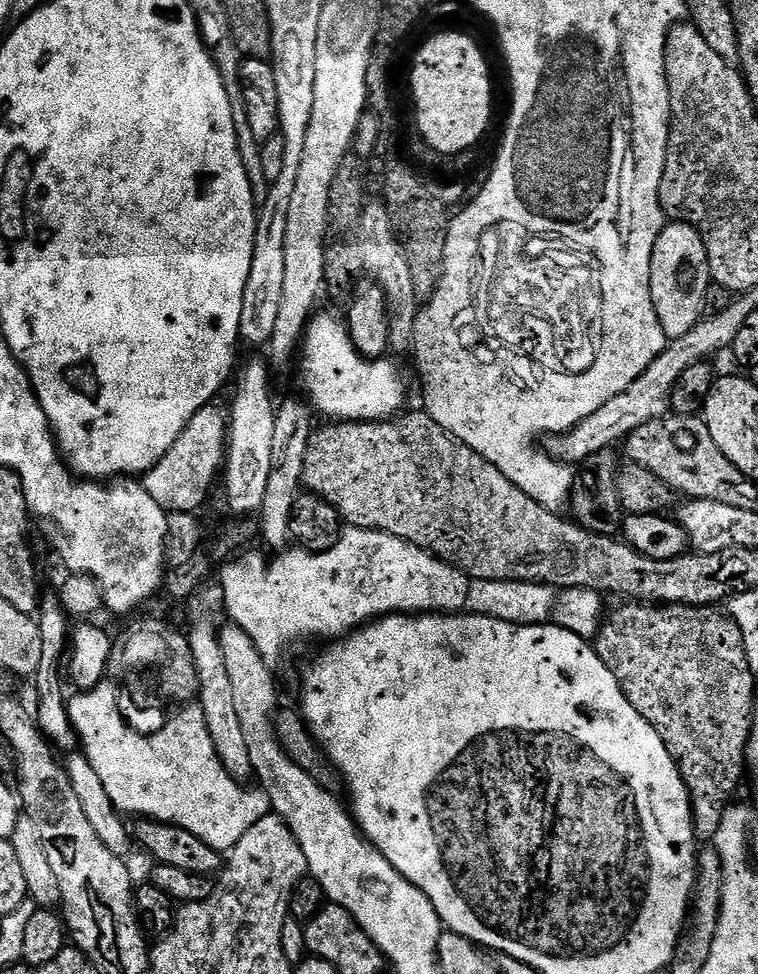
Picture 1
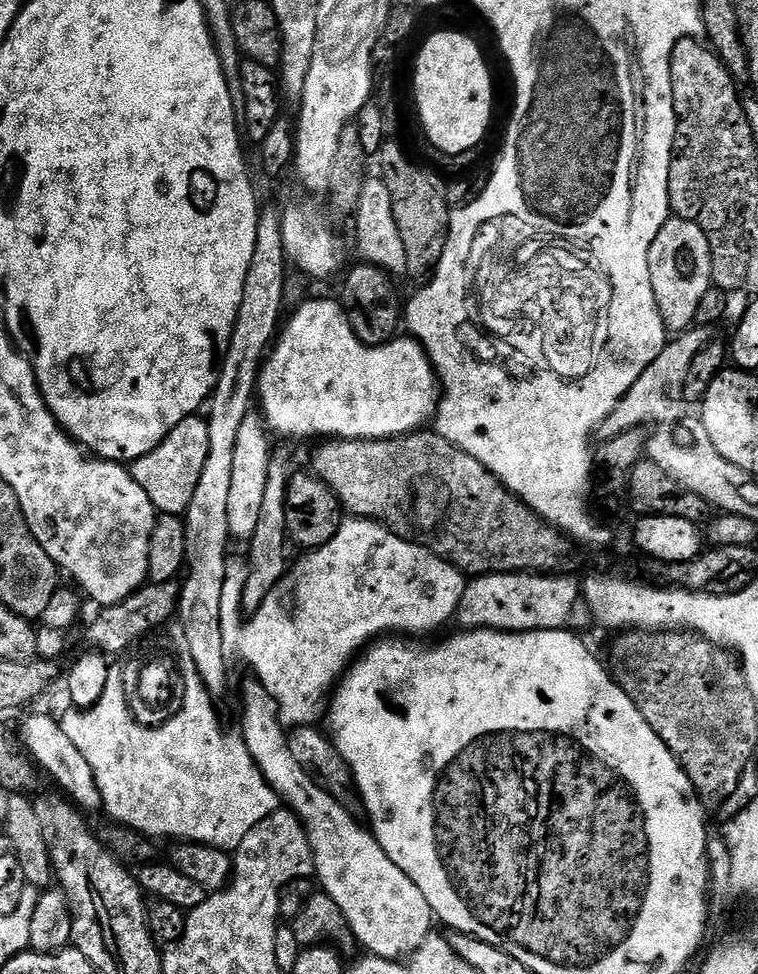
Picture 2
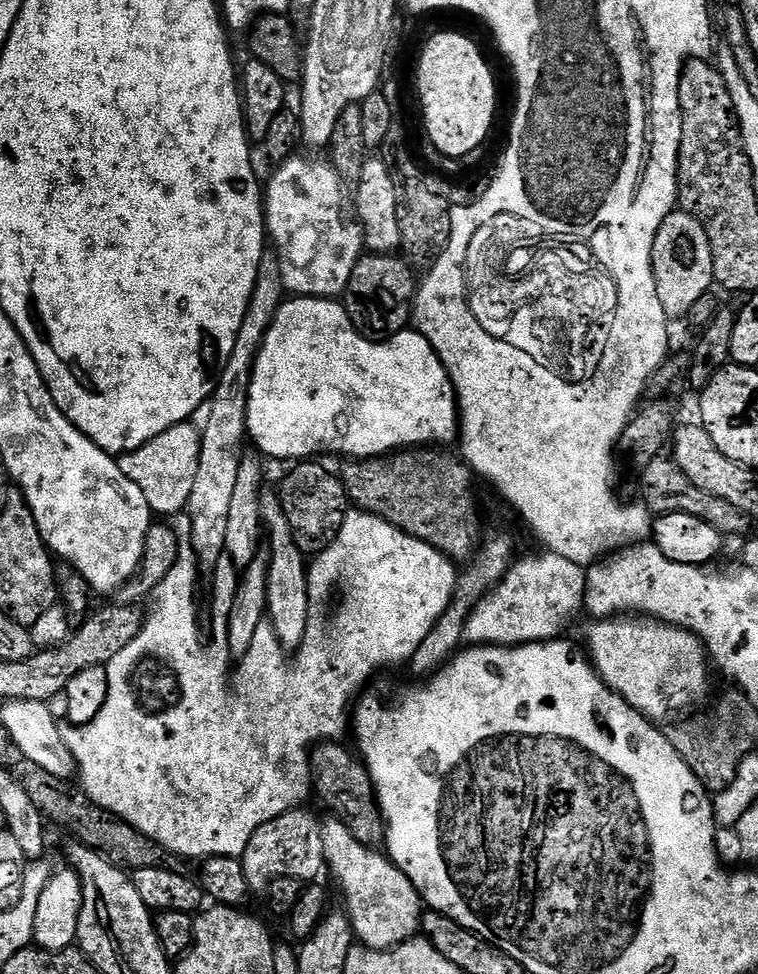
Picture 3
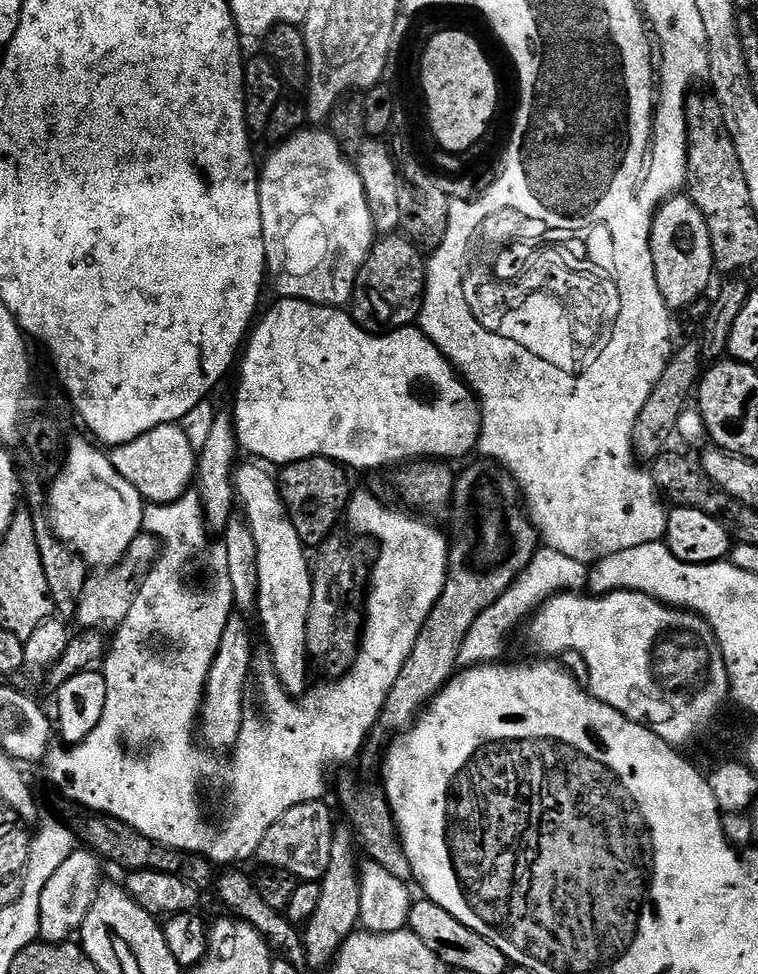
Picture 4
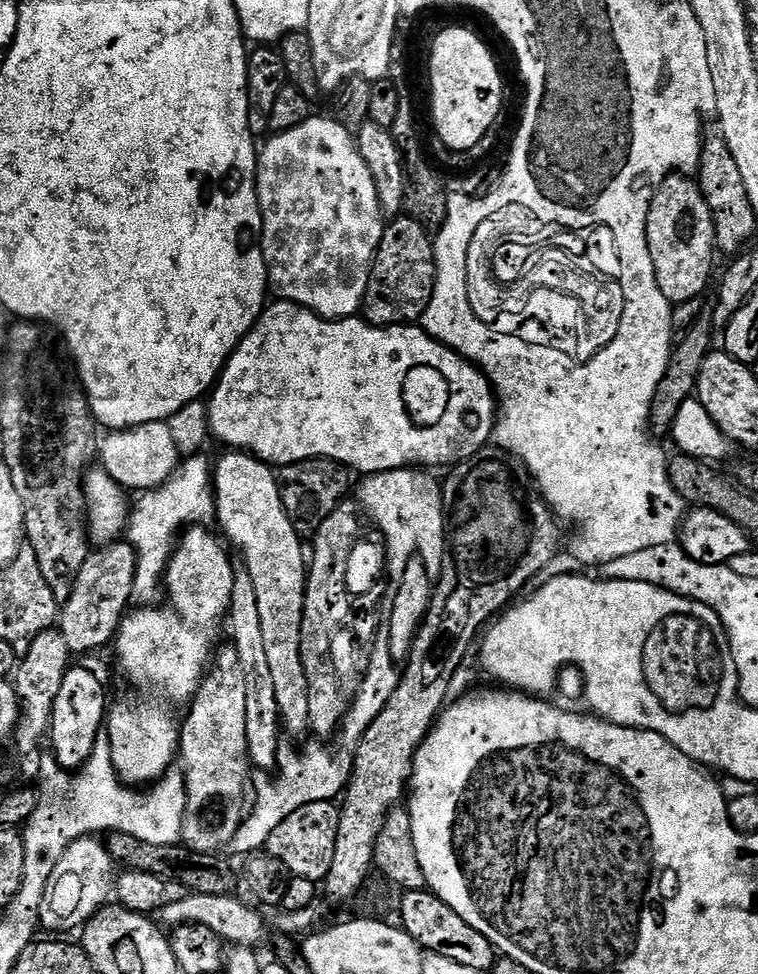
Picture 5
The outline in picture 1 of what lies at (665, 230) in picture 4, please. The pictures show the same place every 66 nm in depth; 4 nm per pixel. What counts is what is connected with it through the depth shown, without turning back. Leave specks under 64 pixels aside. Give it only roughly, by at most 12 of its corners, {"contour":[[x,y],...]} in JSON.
{"contour":[[665,223],[650,298],[668,340],[704,319],[708,255],[700,231]]}

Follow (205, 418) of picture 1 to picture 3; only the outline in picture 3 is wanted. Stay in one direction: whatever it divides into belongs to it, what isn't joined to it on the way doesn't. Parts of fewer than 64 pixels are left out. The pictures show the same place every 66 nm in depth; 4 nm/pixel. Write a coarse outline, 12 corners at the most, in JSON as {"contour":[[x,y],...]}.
{"contour":[[175,424],[119,457],[160,518],[183,513],[200,433]]}

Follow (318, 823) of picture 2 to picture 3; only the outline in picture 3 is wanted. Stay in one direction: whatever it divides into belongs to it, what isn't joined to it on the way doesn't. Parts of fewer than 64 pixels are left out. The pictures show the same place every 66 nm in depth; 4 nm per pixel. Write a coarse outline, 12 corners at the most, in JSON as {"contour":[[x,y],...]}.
{"contour":[[339,818],[322,824],[355,939],[391,950],[422,928],[422,897]]}

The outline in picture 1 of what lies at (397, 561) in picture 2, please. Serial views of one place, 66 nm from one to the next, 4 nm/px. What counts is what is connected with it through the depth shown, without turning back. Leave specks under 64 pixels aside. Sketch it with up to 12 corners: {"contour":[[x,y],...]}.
{"contour":[[396,535],[221,565],[223,611],[277,665],[298,640],[456,614],[471,577]]}

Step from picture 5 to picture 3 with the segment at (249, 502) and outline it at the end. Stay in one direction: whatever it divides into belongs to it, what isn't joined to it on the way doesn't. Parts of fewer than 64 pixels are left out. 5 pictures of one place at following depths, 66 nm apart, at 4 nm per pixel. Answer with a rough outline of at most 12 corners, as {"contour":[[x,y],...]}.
{"contour":[[275,491],[261,495],[272,539],[268,610],[285,649],[309,622],[306,556]]}

